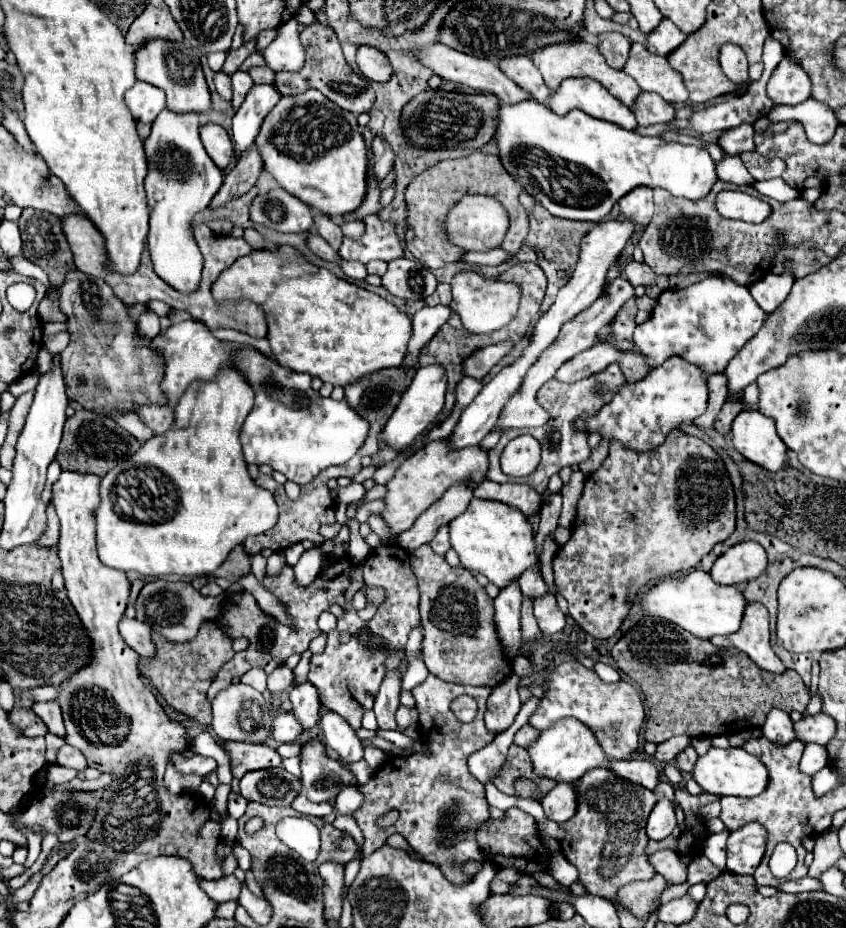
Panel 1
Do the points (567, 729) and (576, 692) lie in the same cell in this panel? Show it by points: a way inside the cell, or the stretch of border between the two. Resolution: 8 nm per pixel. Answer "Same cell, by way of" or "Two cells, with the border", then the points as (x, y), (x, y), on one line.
Two cells, with the border (540, 731), (552, 728), (561, 719), (575, 718), (594, 733), (600, 748), (602, 748), (602, 752), (607, 756), (608, 760)

